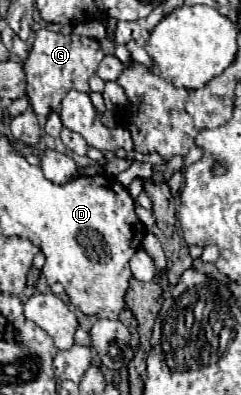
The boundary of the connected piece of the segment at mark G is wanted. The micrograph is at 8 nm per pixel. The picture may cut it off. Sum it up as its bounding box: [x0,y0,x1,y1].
[25,29,103,117]

